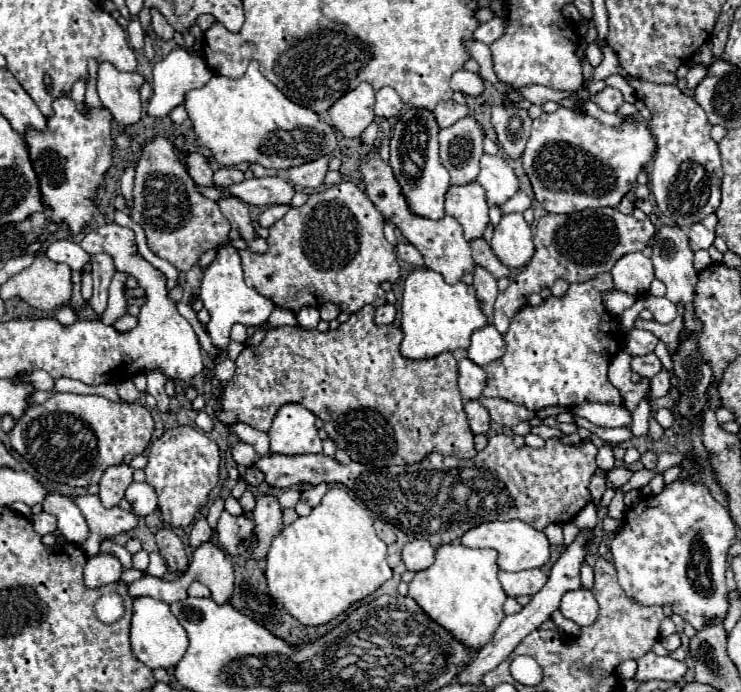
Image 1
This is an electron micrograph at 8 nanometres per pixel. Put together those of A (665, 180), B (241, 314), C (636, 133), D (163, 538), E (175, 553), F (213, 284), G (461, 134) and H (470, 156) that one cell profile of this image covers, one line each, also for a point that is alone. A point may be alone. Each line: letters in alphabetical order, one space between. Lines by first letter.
A
B F
C
D E
G H

